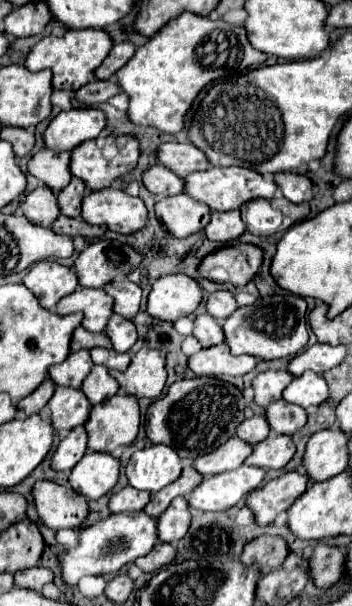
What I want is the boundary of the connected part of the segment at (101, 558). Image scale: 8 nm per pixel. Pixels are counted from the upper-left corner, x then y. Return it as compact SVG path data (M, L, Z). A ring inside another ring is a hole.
M121 512L111 514L91 526L79 530L79 542L73 548L65 548L57 554L61 566L61 580L65 586L73 588L83 576L105 576L119 572L125 564L131 564L139 556L147 556L151 548L159 542L157 520L145 512Z

